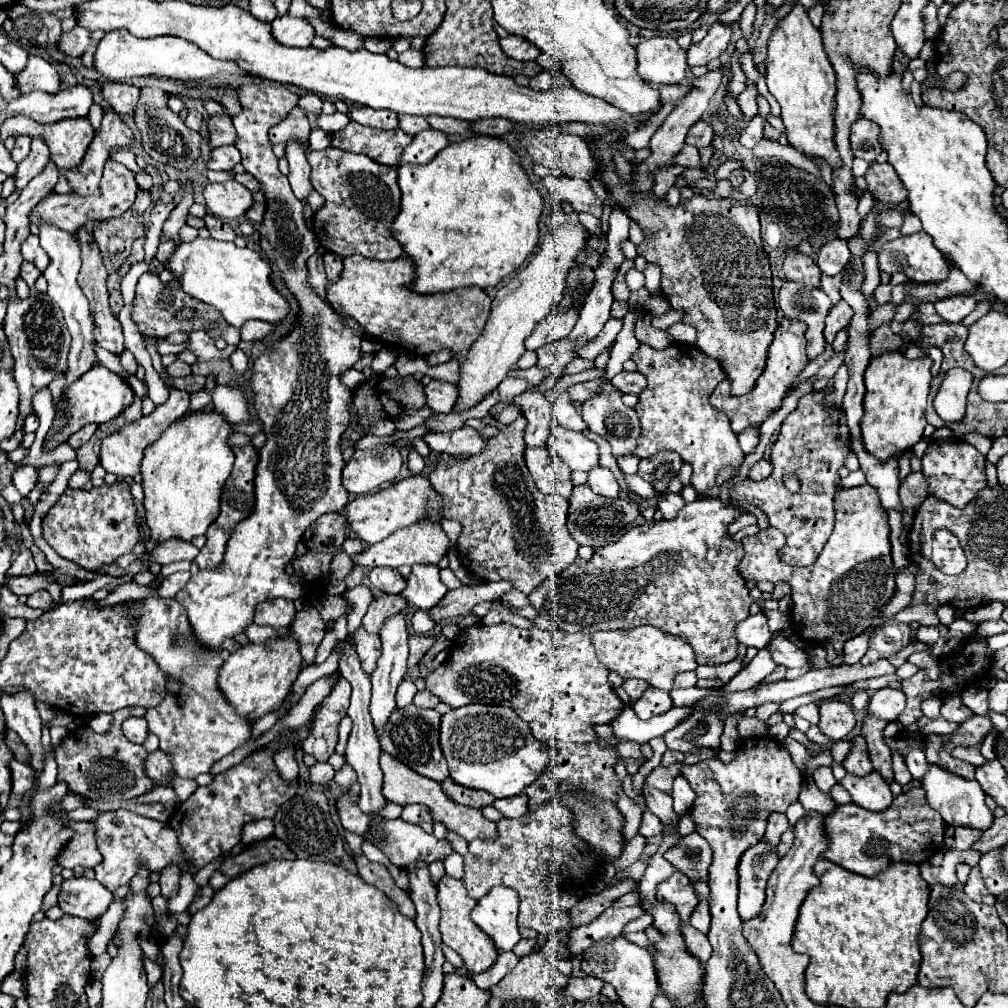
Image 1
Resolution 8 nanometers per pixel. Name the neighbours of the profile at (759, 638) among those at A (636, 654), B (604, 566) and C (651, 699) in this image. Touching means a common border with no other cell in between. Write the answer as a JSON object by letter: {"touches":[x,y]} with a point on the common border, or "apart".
{"A":"apart","B":{"touches":[736,626]},"C":"apart"}

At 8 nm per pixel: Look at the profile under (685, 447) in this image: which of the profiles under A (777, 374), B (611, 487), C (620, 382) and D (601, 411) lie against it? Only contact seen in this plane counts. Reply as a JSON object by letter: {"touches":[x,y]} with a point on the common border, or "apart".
{"A":{"touches":[721,410]},"B":"apart","C":{"touches":[646,381]},"D":{"touches":[640,429]}}

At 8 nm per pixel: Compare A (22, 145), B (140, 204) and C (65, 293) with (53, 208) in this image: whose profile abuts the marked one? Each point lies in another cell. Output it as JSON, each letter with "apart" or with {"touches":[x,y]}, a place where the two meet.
{"A":"apart","B":{"touches":[135,199]},"C":{"touches":[56,226]}}

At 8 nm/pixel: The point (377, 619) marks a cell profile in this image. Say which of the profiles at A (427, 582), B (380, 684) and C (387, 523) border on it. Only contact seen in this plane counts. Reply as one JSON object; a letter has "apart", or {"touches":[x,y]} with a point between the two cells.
{"A":{"touches":[405,599]},"B":{"touches":[389,618]},"C":"apart"}

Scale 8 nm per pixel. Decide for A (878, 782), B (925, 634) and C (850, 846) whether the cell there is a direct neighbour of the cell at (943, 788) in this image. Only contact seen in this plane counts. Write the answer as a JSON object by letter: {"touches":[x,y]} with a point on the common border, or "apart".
{"A":"apart","B":"apart","C":{"touches":[929,804]}}

